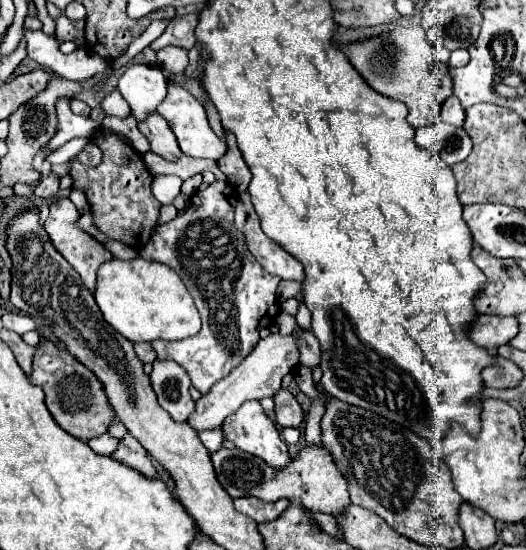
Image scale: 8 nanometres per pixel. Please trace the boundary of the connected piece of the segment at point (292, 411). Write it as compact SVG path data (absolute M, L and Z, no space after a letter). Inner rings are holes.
M280 389L274 397L274 403L276 403L276 421L282 427L300 427L302 425L304 411L290 391Z

